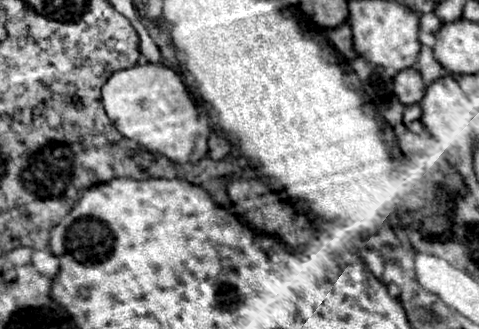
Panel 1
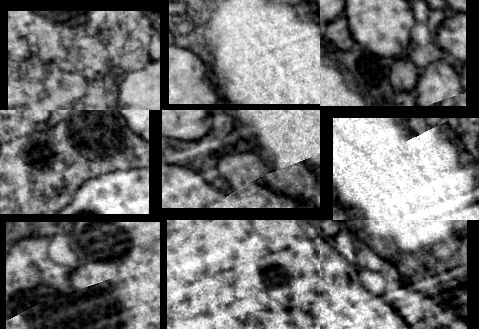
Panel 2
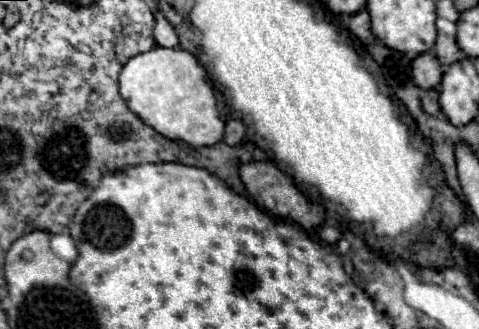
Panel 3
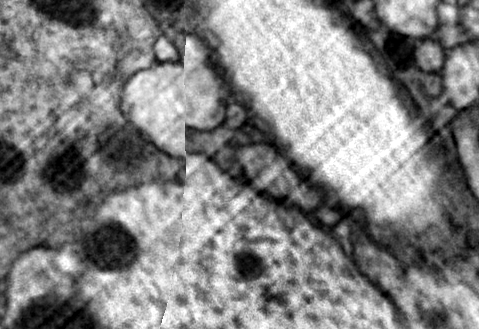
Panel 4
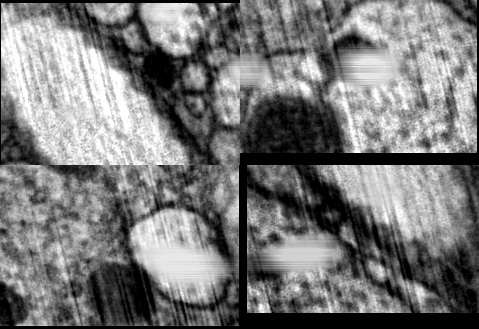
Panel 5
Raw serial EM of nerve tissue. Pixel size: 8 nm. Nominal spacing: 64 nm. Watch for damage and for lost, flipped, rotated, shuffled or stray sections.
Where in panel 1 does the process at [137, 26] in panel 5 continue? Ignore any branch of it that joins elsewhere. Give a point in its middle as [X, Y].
[341, 36]

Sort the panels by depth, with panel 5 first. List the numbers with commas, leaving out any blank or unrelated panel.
5, 2, 4, 3, 1

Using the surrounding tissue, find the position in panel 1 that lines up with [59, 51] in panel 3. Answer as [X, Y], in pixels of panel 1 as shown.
[44, 67]

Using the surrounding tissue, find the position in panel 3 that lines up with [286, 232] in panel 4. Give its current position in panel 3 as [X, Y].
[286, 248]

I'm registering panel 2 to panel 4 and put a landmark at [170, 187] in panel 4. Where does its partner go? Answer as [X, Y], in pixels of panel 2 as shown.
[144, 171]

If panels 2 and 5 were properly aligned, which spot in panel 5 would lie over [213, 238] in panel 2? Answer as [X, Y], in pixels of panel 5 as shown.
[428, 68]

